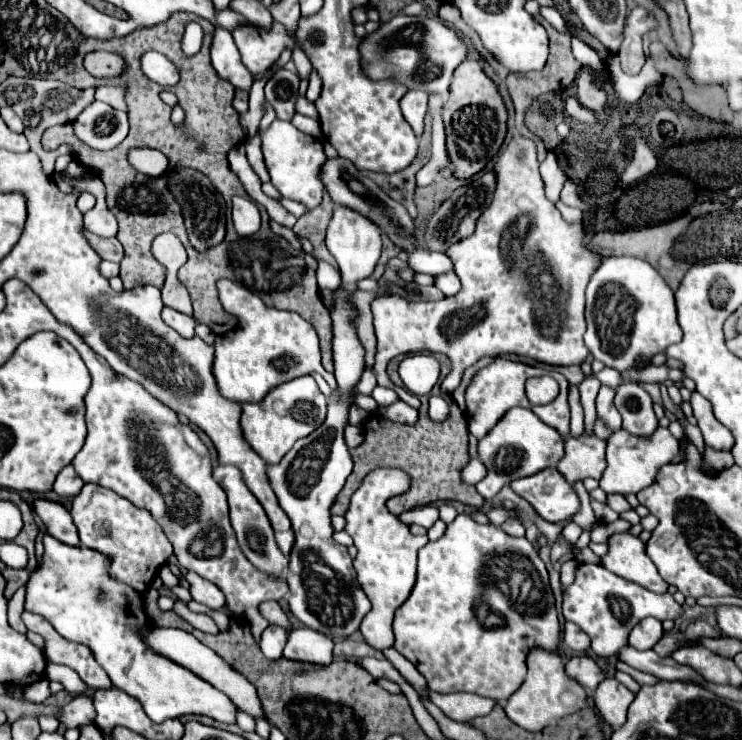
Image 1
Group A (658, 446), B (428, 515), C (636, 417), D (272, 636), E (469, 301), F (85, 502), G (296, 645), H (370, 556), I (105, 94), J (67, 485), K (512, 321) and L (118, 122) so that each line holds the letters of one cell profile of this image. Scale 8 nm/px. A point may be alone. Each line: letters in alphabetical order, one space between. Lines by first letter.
A
B
C
D
E K
F
G
H
I
J
L

